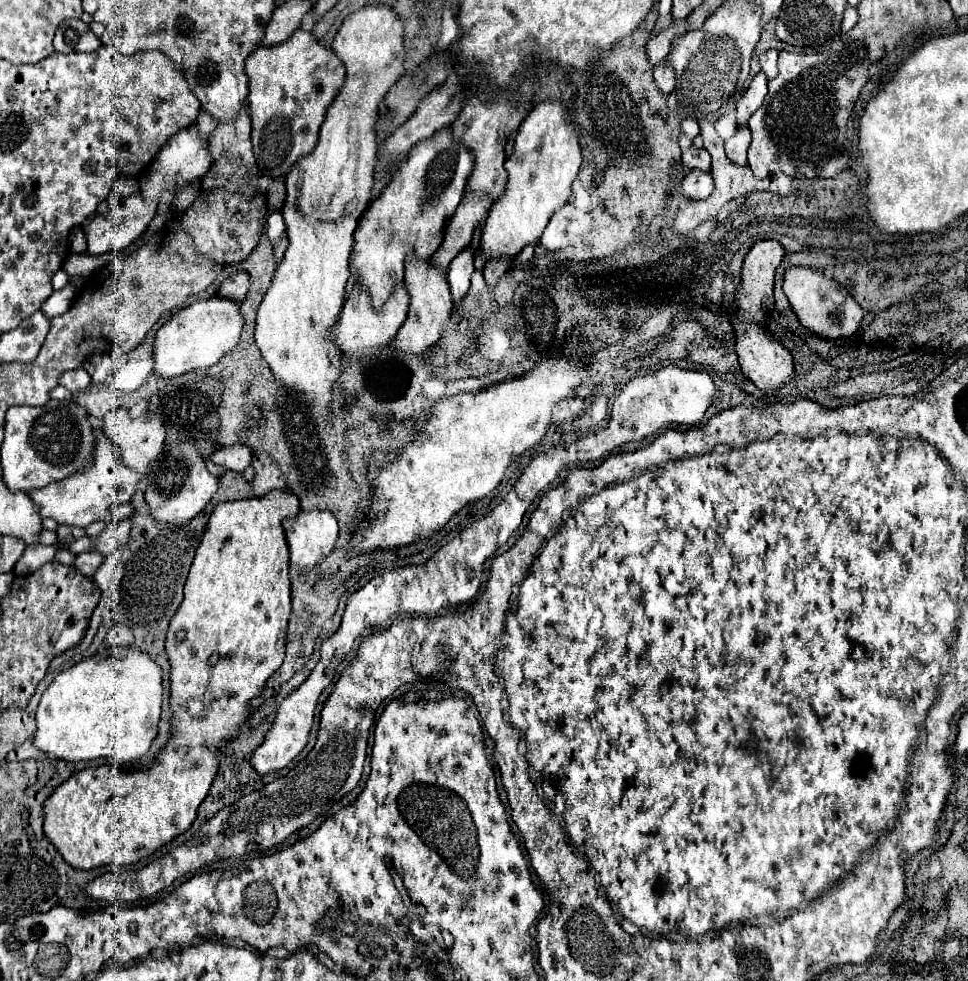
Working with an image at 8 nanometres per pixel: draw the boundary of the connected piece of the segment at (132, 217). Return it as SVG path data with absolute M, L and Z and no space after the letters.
M111 191L107 195L107 199L103 199L99 203L95 213L83 221L83 231L85 231L87 243L89 243L87 255L103 255L107 251L117 251L117 249L129 247L135 239L139 239L143 235L143 231L147 229L149 221L155 215L155 211L157 211L157 205L143 201L141 193L121 197L115 191Z

